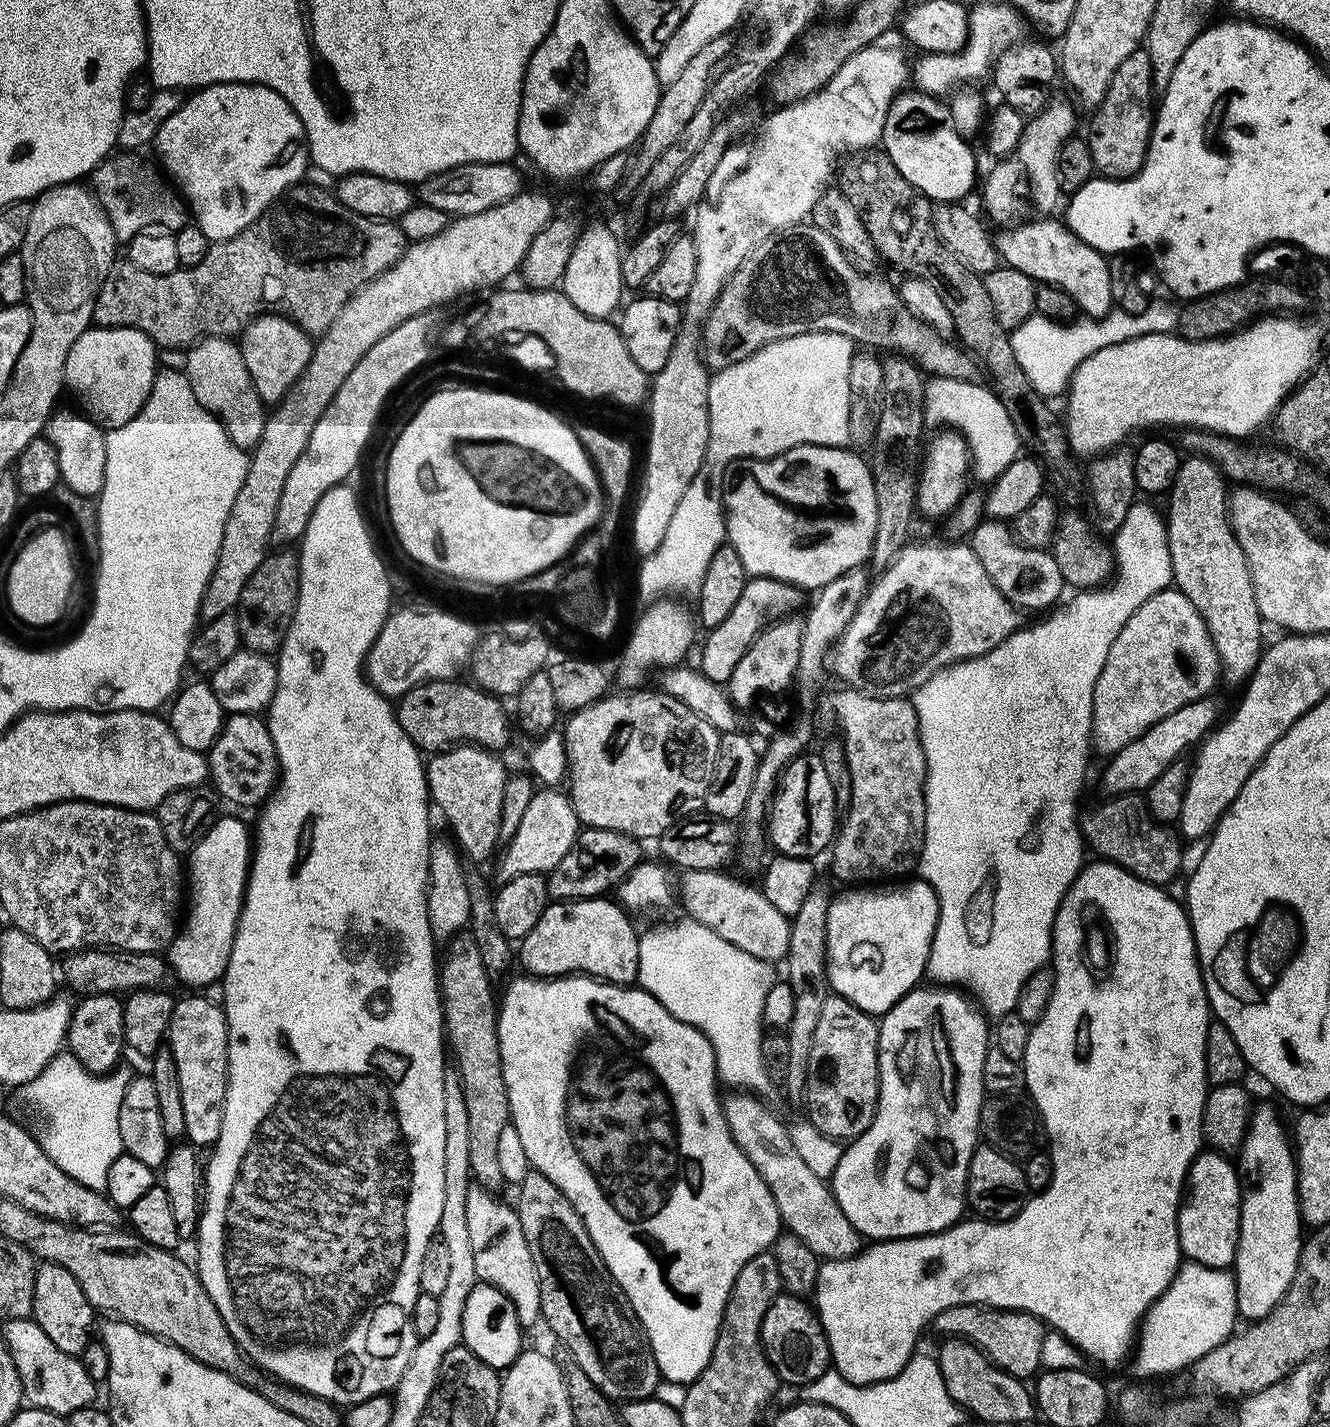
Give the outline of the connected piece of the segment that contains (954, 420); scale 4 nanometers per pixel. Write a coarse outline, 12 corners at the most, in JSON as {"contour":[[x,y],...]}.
{"contour":[[940,378],[924,419],[963,436],[974,476],[997,480],[1022,445],[991,387]]}

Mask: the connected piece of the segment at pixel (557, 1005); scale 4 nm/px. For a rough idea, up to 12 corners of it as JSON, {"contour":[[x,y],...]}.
{"contour":[[520,974],[510,1123],[661,1377],[782,1231],[716,1055],[643,988]]}

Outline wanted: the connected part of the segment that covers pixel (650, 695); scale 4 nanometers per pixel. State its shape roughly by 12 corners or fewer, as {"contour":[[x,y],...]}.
{"contour":[[669,692],[562,727],[581,825],[655,841],[703,809],[722,733]]}

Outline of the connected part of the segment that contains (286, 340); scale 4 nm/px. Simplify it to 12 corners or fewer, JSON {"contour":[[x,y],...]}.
{"contour":[[279,314],[255,316],[238,337],[265,405],[296,385],[314,340]]}

